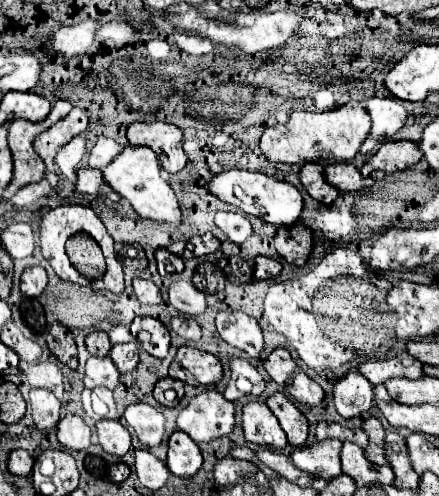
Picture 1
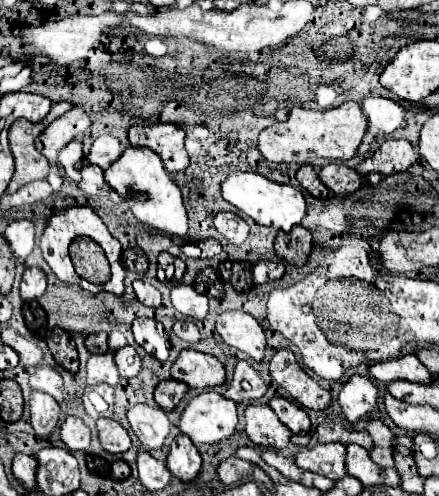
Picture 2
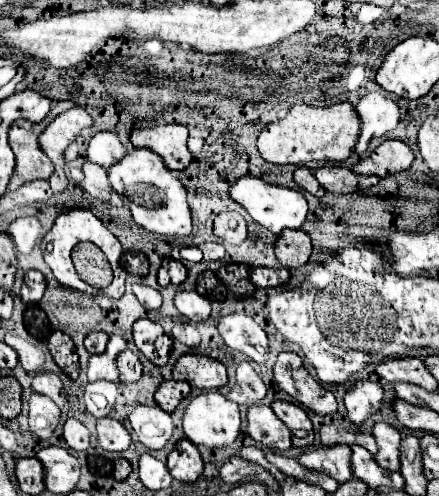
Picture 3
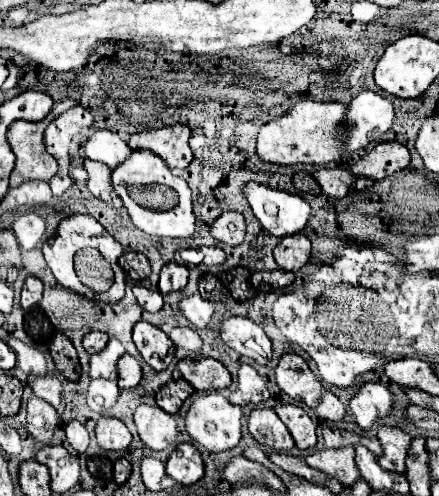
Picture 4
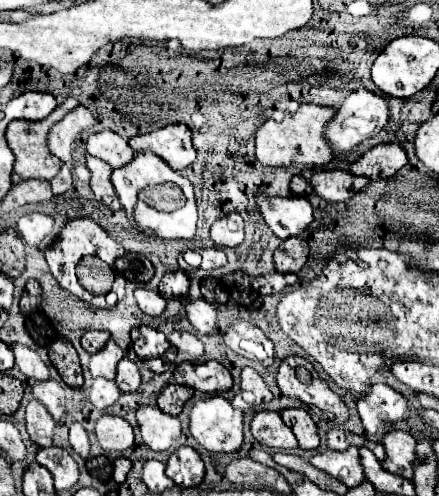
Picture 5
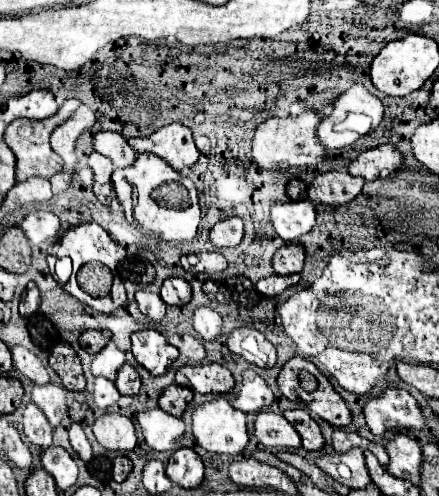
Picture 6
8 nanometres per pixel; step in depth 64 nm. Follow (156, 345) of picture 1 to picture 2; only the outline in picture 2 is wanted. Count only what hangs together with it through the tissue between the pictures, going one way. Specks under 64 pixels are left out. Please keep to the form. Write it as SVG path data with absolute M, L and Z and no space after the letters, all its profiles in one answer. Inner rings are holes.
M136 318L132 324L136 342L154 358L164 362L170 352L170 338L164 332L164 326L150 318Z

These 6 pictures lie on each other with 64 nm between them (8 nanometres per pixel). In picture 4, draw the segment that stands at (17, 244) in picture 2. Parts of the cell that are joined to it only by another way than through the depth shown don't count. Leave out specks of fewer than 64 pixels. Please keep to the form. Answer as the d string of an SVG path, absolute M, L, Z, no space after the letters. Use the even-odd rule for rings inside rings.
M30 212L30 214L20 216L12 224L12 232L14 232L14 236L18 240L18 246L22 250L32 250L42 240L42 236L46 232L46 222L44 222L42 216Z

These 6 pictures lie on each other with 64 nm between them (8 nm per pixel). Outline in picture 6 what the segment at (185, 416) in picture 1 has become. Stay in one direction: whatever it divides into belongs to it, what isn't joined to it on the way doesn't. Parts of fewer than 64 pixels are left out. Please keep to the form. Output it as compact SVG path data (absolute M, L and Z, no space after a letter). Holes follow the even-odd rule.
M214 398L192 412L194 438L208 452L240 454L248 444L246 416L226 398Z

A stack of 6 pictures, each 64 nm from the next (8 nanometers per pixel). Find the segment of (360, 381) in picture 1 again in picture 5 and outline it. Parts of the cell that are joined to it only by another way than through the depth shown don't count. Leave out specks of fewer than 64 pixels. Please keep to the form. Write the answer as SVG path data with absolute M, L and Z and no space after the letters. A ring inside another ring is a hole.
M372 384L356 402L362 426L368 434L376 434L380 424L402 420L408 414L408 400L386 384Z

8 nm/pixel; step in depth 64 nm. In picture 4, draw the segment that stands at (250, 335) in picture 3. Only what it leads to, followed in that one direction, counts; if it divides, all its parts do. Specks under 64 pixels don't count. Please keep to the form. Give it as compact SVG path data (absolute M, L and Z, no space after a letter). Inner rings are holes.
M234 316L222 322L220 336L224 344L258 364L268 364L272 358L272 342L264 330L250 318Z

